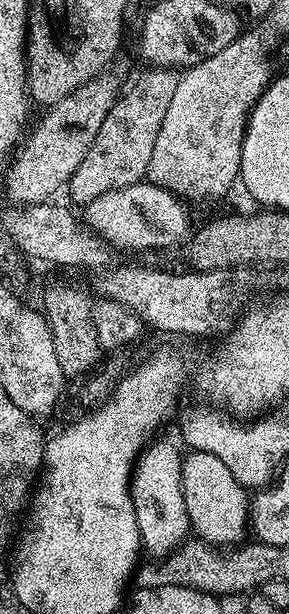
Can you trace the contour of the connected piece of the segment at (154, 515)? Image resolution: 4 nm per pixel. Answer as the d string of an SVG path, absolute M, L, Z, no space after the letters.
M163 437L140 452L131 474L131 502L137 515L139 540L148 554L163 556L188 540L192 532L189 515L185 511L185 495L181 491L183 457L179 449Z

